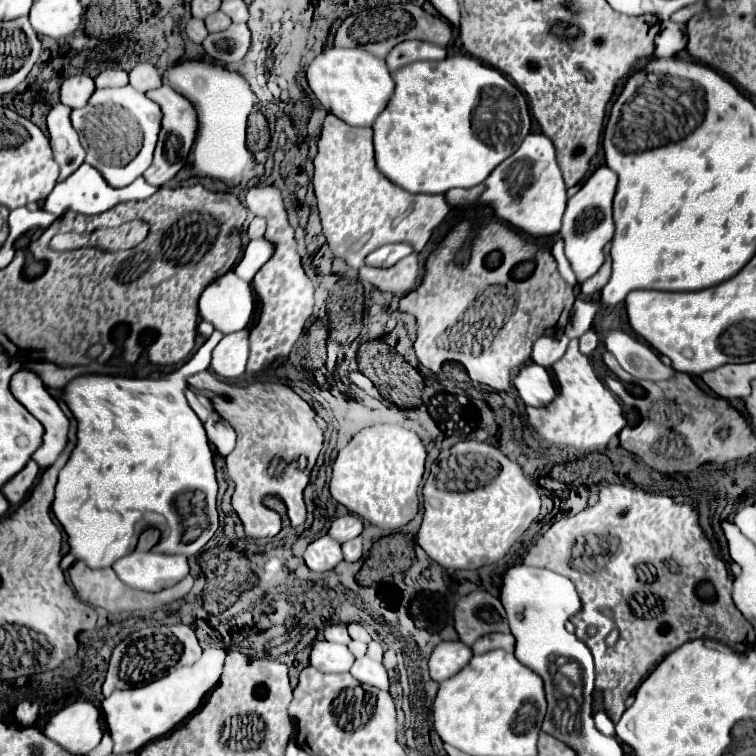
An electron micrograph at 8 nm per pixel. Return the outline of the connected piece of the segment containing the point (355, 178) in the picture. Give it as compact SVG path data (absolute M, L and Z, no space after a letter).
M327 114L319 136L319 152L313 160L313 188L319 206L323 234L331 252L359 270L365 256L389 242L407 242L421 252L435 226L443 222L451 206L443 194L411 194L385 178L373 154L373 130L353 128L333 114Z

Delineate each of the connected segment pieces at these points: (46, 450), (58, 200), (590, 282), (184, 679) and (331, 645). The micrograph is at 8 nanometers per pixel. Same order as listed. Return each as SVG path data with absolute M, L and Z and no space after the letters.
M21 368L19 372L15 372L15 376L11 378L11 392L13 392L13 396L43 424L43 428L45 428L45 434L43 434L43 442L41 442L41 446L39 446L39 450L35 450L35 454L31 456L37 464L39 464L39 468L41 470L45 470L47 466L51 466L55 460L57 460L57 456L63 452L63 448L65 448L65 444L67 444L67 432L69 432L69 418L63 414L63 410L59 408L59 404L57 404L57 400L47 392L47 388L45 388L45 384L43 384L43 380L35 374L35 372L31 372L31 370L25 370L25 368Z
M81 164L69 178L65 178L63 182L57 182L57 186L53 188L53 192L45 198L45 204L41 206L43 212L61 216L67 210L79 212L79 214L101 214L107 212L109 208L121 204L121 202L129 202L129 200L145 200L149 196L153 196L157 192L155 186L147 184L143 176L139 176L135 182L131 182L129 186L123 188L113 188L107 184L107 180L89 164Z
M607 256L607 260L603 262L603 266L599 268L599 272L593 274L591 278L587 278L587 280L581 284L581 294L583 294L583 296L591 296L591 294L599 292L599 290L609 282L609 278L611 278L611 260L609 260L609 256Z
M209 648L203 652L199 662L195 662L191 666L181 666L181 668L173 670L171 674L167 674L147 686L141 686L135 690L117 690L111 696L107 696L101 702L101 708L103 708L103 716L107 722L109 734L115 742L113 754L137 752L143 744L147 744L149 740L155 740L159 736L165 736L185 716L189 716L193 710L197 710L199 704L203 702L205 694L213 686L217 686L221 670L223 670L223 660L225 660L225 650Z
M317 640L311 648L311 666L323 672L349 672L355 658L345 644Z

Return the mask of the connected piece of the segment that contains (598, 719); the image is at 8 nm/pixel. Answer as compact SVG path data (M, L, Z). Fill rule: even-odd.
M597 712L595 716L593 716L593 720L595 720L595 728L601 732L601 734L607 734L607 736L615 736L615 724L609 720L609 716L605 714L605 712Z

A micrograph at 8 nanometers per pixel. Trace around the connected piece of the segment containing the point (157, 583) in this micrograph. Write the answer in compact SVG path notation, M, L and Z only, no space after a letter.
M133 550L131 554L119 558L113 570L131 588L145 592L159 592L167 586L177 584L189 574L187 556L181 554L159 554Z

